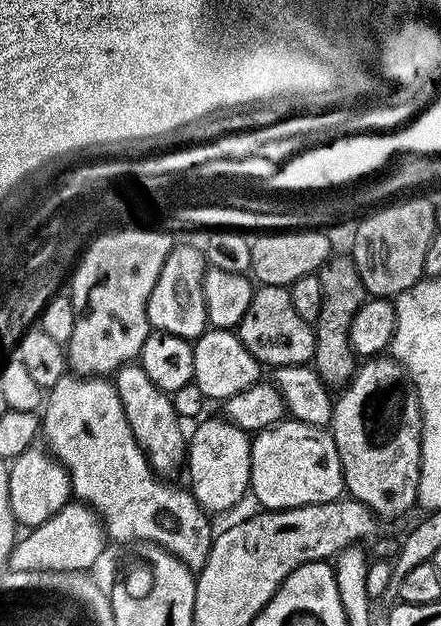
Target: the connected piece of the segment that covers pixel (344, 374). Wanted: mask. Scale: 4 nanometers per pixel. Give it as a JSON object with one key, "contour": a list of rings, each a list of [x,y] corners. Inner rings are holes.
{"contour":[[[349,255],[337,256],[327,260],[317,273],[322,284],[322,310],[326,315],[323,315],[316,324],[312,361],[313,369],[318,372],[318,376],[330,390],[345,388],[360,367],[355,350],[350,344],[350,320],[368,299],[366,287],[353,259]]]}

